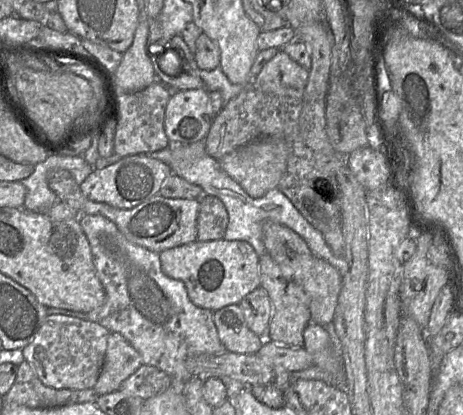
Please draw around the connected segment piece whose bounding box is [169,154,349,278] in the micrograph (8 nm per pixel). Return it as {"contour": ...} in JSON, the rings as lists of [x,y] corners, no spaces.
{"contour":[[[208,154],[196,161],[173,160],[169,166],[171,167],[173,174],[180,176],[192,184],[199,185],[203,189],[204,195],[216,196],[224,203],[228,212],[228,225],[224,239],[228,241],[247,241],[260,257],[267,252],[262,240],[262,223],[265,220],[272,220],[290,228],[302,237],[312,254],[334,266],[339,271],[342,278],[347,274],[349,264],[345,258],[336,257],[333,254],[322,233],[315,229],[301,215],[292,202],[277,187],[269,190],[260,198],[253,198],[239,183],[222,170],[218,160]]]}

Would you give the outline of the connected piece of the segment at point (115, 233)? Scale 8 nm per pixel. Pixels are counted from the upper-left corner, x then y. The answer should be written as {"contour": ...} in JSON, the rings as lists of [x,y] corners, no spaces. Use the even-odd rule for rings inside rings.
{"contour":[[[82,214],[79,222],[106,292],[105,302],[80,319],[120,333],[140,353],[144,364],[165,371],[175,383],[185,383],[197,376],[187,367],[191,356],[227,351],[219,339],[213,311],[196,306],[190,300],[185,284],[163,272],[158,252],[130,242],[105,216]]]}

